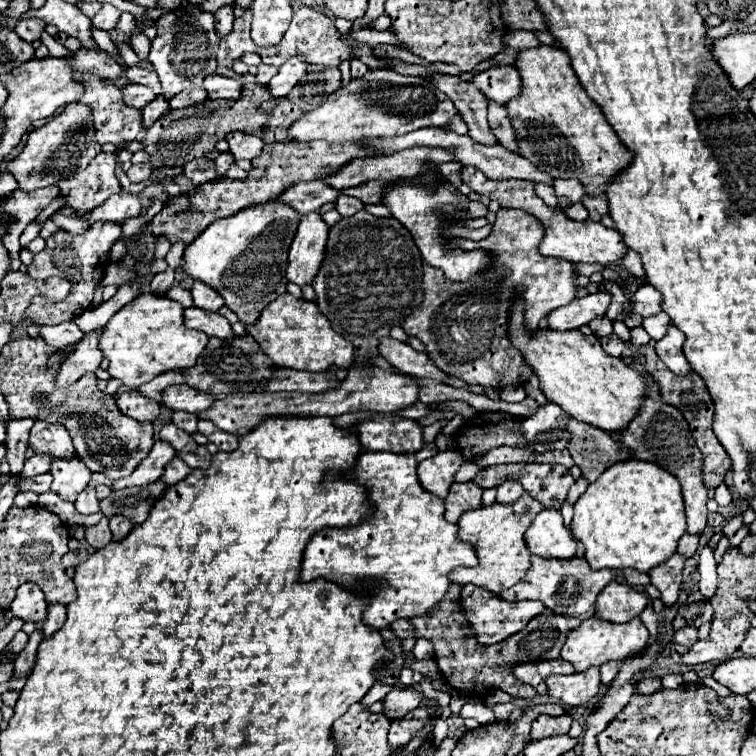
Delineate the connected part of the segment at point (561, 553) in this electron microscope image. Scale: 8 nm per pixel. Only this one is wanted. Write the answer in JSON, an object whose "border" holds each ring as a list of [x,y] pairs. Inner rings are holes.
{"border":[[[543,509],[527,529],[525,541],[537,557],[569,559],[577,553],[577,541],[565,527],[559,509]]]}

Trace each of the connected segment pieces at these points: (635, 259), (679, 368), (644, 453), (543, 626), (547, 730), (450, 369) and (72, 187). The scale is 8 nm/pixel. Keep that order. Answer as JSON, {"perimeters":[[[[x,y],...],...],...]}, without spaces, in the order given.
{"perimeters":[[[[627,251],[627,255],[623,257],[623,265],[625,265],[625,269],[633,275],[633,277],[637,277],[637,279],[645,279],[645,271],[643,271],[643,267],[641,267],[641,259],[639,259],[639,255],[635,253],[635,251]]],[[[669,325],[667,327],[667,333],[663,339],[657,341],[655,345],[655,351],[659,355],[659,359],[675,373],[675,375],[687,375],[691,373],[691,367],[683,355],[683,339],[685,335],[675,327],[675,325]]],[[[645,397],[635,419],[623,431],[619,431],[619,443],[623,447],[629,447],[635,459],[651,461],[681,481],[685,511],[687,511],[687,533],[701,533],[705,529],[707,513],[709,513],[705,507],[709,497],[703,485],[703,459],[681,411],[663,401]]],[[[453,583],[449,591],[445,593],[445,599],[425,617],[413,617],[411,625],[417,631],[417,637],[425,637],[433,643],[435,647],[435,661],[439,665],[439,671],[443,679],[453,687],[459,689],[459,693],[467,699],[473,697],[483,697],[487,687],[489,689],[501,689],[509,693],[511,697],[529,697],[533,699],[537,691],[533,687],[517,681],[513,675],[513,667],[523,661],[537,661],[537,659],[559,659],[559,651],[567,639],[567,633],[575,629],[581,619],[577,617],[567,617],[567,615],[553,615],[553,611],[547,611],[539,617],[535,617],[525,629],[517,635],[511,635],[509,639],[491,645],[491,647],[481,647],[481,643],[475,641],[473,627],[469,623],[463,623],[465,611],[461,607],[461,589],[463,585]]],[[[569,713],[559,715],[559,717],[551,717],[551,715],[539,715],[533,725],[531,725],[531,741],[539,741],[551,735],[563,735],[569,731],[573,717]]],[[[499,209],[491,235],[481,241],[453,239],[451,245],[459,247],[459,249],[461,247],[463,249],[487,249],[487,251],[497,253],[495,265],[491,269],[493,271],[491,281],[485,281],[485,271],[483,271],[483,275],[475,275],[469,281],[451,283],[443,277],[443,273],[439,269],[425,265],[425,269],[423,269],[425,271],[423,273],[425,297],[423,297],[423,303],[411,313],[411,317],[403,321],[403,331],[425,343],[427,355],[433,359],[433,363],[441,371],[449,373],[451,377],[463,379],[467,385],[483,385],[483,387],[495,387],[495,389],[501,389],[505,385],[525,385],[529,381],[529,377],[533,375],[533,371],[525,365],[521,353],[511,345],[509,335],[507,335],[507,315],[511,309],[513,293],[521,291],[525,295],[525,301],[527,301],[525,327],[529,327],[529,331],[533,331],[541,317],[549,315],[549,311],[553,311],[561,305],[567,305],[575,299],[577,277],[579,277],[579,273],[575,271],[575,263],[569,263],[569,261],[557,259],[557,257],[543,257],[537,249],[541,239],[543,239],[543,223],[539,223],[533,215],[529,215],[521,209]]],[[[101,151],[85,171],[57,183],[61,193],[67,195],[67,205],[75,207],[77,215],[101,205],[109,195],[121,191],[115,165],[115,153]]]]}

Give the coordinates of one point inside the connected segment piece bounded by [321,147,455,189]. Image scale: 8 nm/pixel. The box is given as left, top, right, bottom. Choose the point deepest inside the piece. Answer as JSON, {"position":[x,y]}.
{"position":[411,161]}

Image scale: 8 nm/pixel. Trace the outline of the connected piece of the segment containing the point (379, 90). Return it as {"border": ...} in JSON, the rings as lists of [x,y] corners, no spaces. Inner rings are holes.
{"border":[[[427,81],[417,85],[373,85],[351,91],[343,87],[313,111],[307,111],[289,127],[289,137],[295,143],[327,141],[345,143],[361,137],[395,137],[405,135],[421,127],[443,127],[457,113],[453,101],[437,87],[429,87]]]}

